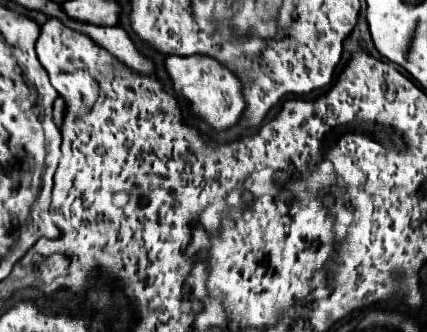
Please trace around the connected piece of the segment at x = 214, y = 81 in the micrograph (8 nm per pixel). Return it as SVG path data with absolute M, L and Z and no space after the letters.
M204 54L168 56L166 70L168 70L176 90L190 102L192 112L198 114L200 118L204 118L212 128L226 130L238 122L238 118L246 106L246 100L242 96L244 84L232 70L228 70L218 60L204 56Z

